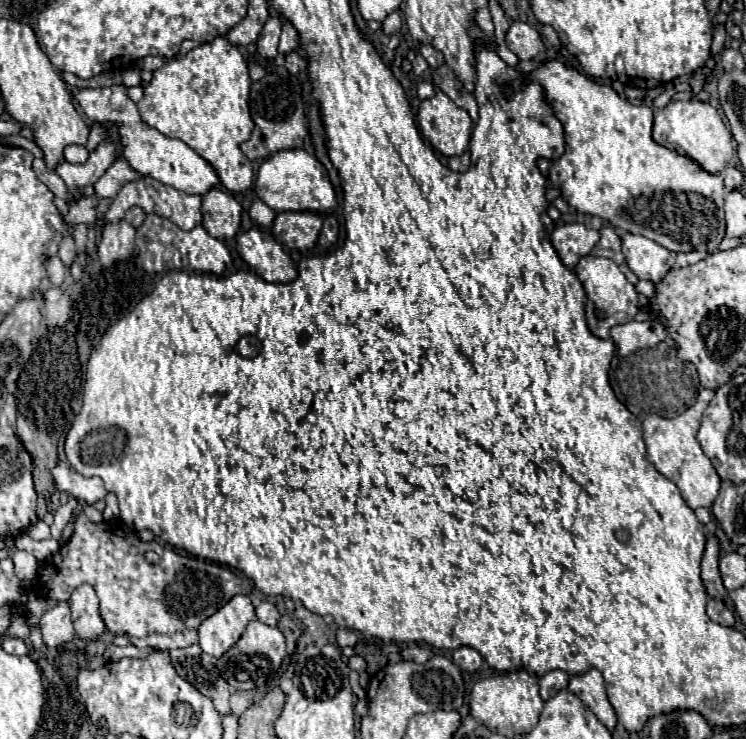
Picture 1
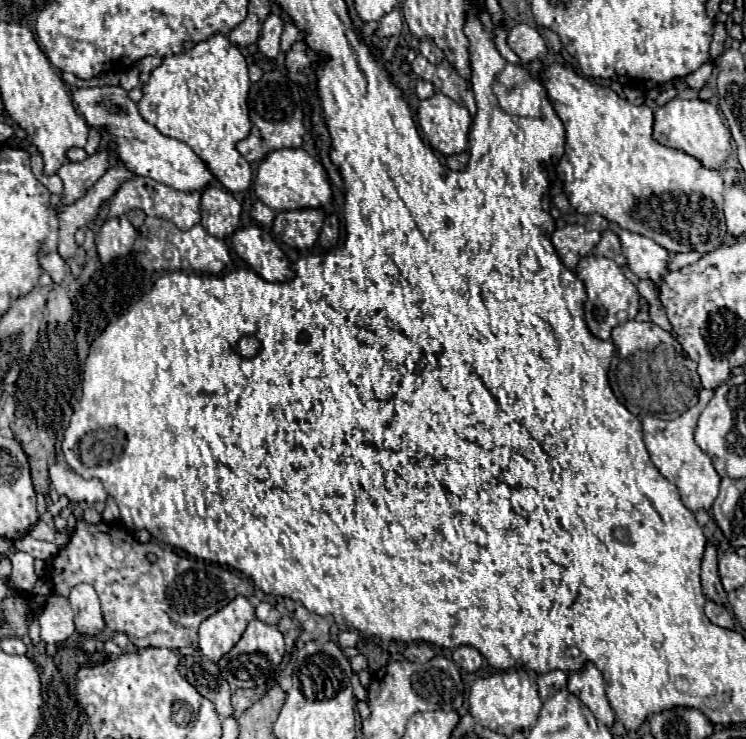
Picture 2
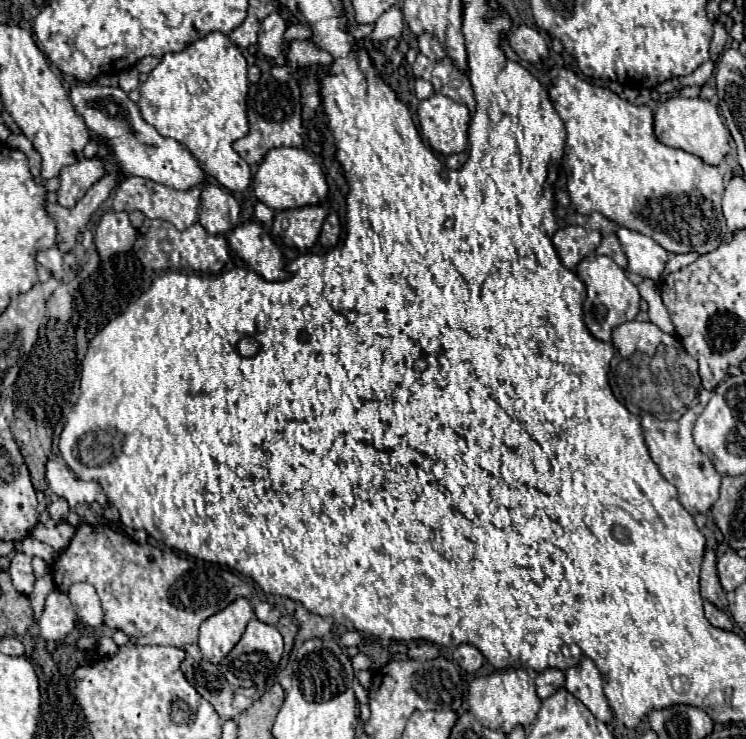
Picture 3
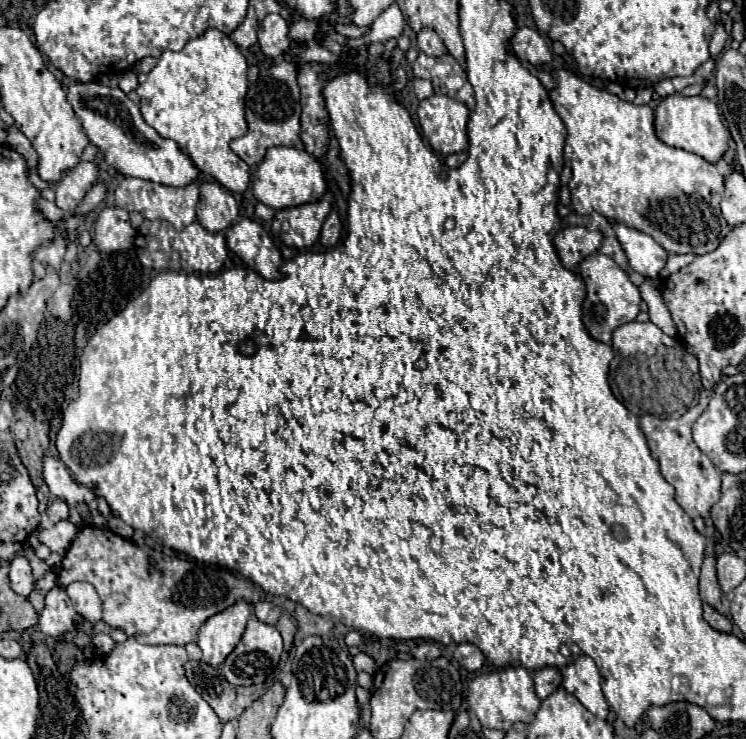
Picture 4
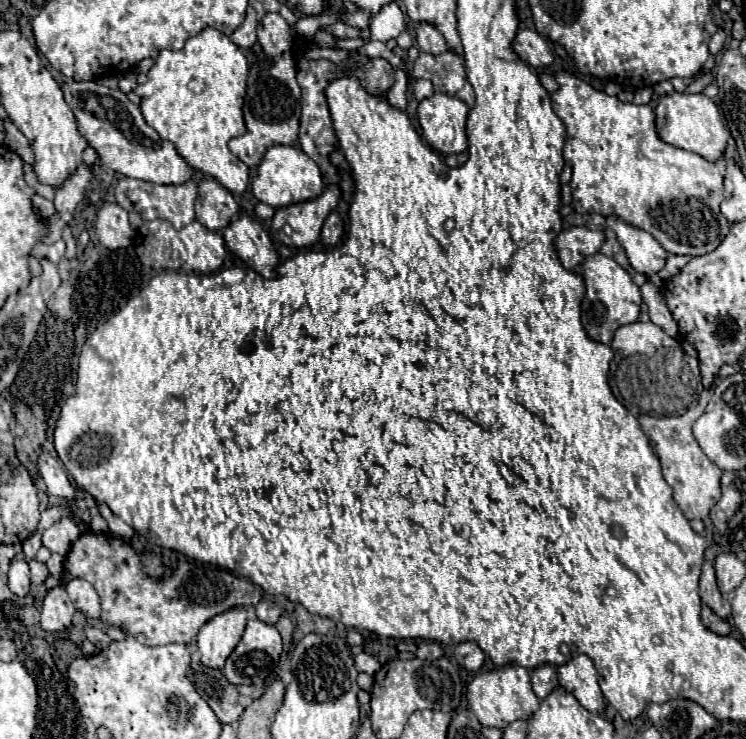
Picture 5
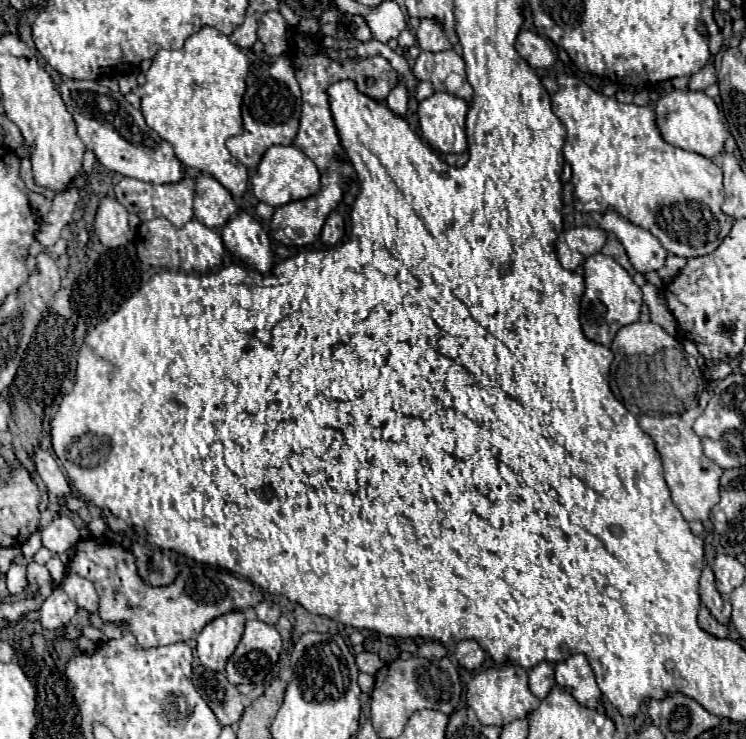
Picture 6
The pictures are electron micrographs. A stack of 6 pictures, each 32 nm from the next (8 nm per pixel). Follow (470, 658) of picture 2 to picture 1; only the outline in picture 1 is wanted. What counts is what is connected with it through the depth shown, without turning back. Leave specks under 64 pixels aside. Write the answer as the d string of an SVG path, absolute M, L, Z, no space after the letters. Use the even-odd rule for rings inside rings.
M462 646L454 650L454 664L466 672L476 672L482 666L482 656L474 648Z

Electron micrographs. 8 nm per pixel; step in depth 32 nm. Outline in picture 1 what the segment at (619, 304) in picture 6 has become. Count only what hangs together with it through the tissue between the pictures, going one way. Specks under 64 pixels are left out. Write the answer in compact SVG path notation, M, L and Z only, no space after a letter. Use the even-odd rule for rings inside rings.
M584 256L576 266L576 276L582 282L582 288L586 292L586 322L594 336L598 338L610 338L610 328L616 324L630 322L638 312L638 294L634 286L626 280L626 276L620 272L620 268L608 260L598 256Z

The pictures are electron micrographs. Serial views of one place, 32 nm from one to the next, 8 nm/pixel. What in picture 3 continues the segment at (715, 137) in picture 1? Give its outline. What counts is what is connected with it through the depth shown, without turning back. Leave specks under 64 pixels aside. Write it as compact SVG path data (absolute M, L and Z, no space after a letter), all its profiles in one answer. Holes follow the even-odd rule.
M674 96L654 112L654 136L672 148L680 148L702 158L704 164L718 166L730 152L730 130L724 126L718 108L710 100Z

